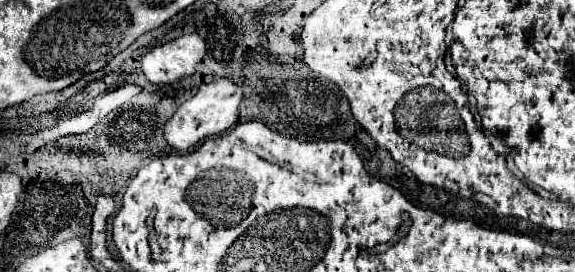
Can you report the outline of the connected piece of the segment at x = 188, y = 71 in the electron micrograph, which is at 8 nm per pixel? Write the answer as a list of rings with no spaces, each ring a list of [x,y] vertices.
[[[187,34],[149,50],[141,64],[147,80],[155,86],[167,86],[195,74],[197,64],[207,54],[205,40],[199,34]]]

